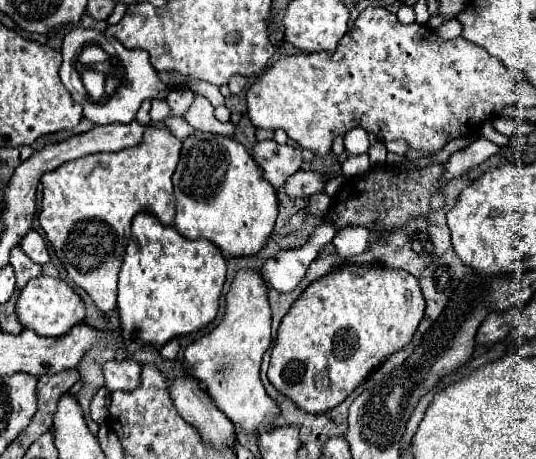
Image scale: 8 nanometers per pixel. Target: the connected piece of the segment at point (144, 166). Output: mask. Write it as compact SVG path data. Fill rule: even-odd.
M150 127L150 131L144 133L144 141L136 147L128 147L116 153L86 155L86 157L68 161L42 177L44 197L42 197L42 211L38 215L40 225L46 231L68 277L78 287L82 287L92 297L96 307L102 309L104 313L116 309L118 271L128 245L130 223L134 215L138 215L140 211L146 211L146 213L152 213L164 225L172 225L174 221L172 173L178 165L180 149L182 149L182 141L174 137L168 129Z

